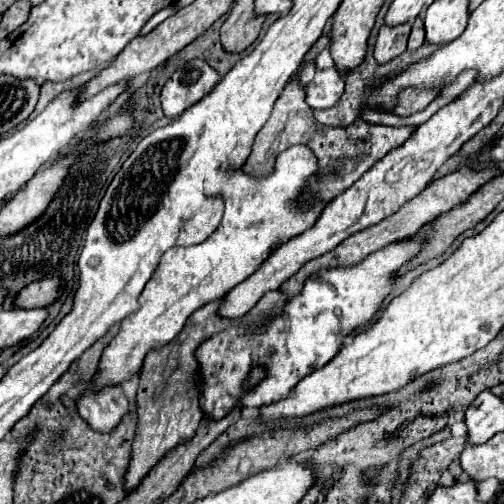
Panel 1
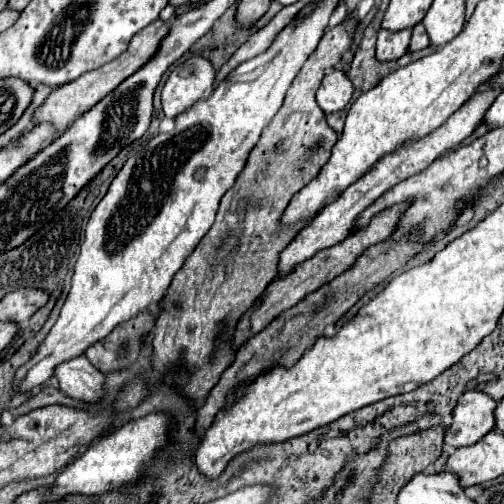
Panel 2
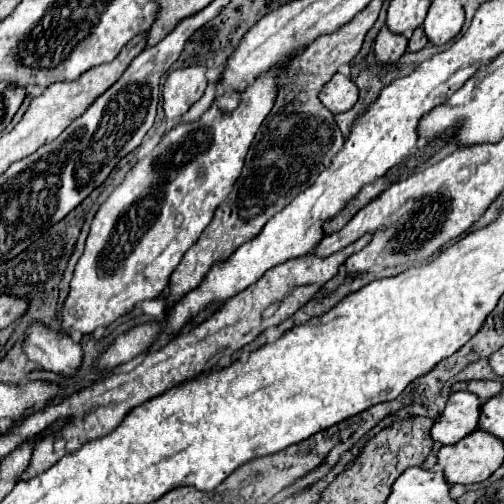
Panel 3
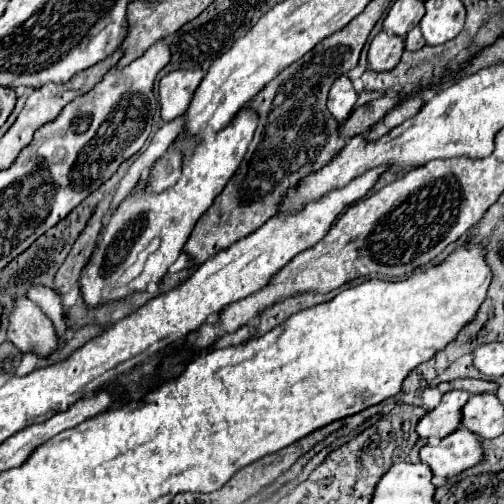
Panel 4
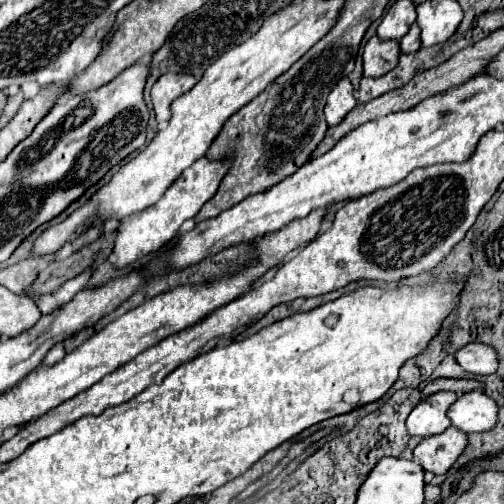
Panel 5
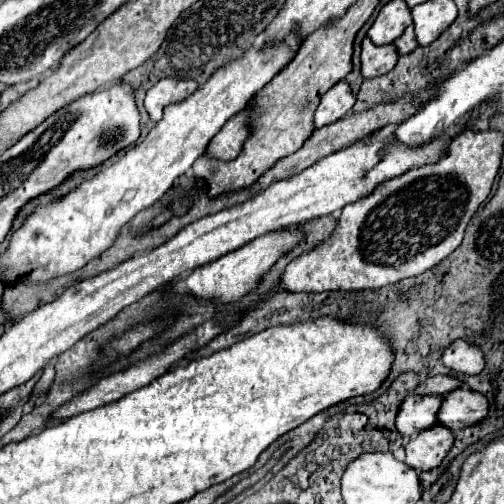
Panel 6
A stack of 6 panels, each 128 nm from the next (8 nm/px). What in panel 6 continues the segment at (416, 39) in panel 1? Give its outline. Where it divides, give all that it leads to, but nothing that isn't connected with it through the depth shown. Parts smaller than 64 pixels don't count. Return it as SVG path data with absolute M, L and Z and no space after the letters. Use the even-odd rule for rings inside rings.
M408 26L404 34L394 42L394 46L398 48L398 54L410 54L418 46L418 40L414 36L414 26Z

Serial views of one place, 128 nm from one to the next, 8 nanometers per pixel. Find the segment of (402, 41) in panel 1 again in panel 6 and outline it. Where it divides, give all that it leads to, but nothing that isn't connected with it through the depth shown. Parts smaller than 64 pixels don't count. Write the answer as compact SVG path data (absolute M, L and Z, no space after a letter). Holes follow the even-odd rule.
M364 38L362 42L362 76L364 78L374 78L374 76L382 76L386 72L390 72L396 62L398 62L398 52L394 44L388 46L376 46L372 44L370 38Z

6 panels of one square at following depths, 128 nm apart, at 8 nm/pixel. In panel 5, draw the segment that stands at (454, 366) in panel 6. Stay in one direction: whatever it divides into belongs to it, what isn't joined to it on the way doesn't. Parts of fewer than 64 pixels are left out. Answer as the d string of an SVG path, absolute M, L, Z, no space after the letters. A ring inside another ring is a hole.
M472 342L460 348L454 356L458 364L472 374L494 374L498 370L498 354L488 344Z

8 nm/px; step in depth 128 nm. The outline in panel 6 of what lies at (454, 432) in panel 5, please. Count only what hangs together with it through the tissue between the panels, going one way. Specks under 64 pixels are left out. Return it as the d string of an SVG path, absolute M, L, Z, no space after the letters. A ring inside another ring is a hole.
M434 426L418 436L410 438L404 446L406 458L404 462L416 470L432 470L438 468L444 460L444 456L450 452L454 444L454 434L444 426Z

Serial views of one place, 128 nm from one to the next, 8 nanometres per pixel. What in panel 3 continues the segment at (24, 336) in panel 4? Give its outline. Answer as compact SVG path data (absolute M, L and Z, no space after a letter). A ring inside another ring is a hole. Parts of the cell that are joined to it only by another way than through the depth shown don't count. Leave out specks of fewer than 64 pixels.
M32 324L28 328L24 352L44 370L66 378L78 372L84 358L80 344L76 344L70 336L52 332L48 326L42 324Z

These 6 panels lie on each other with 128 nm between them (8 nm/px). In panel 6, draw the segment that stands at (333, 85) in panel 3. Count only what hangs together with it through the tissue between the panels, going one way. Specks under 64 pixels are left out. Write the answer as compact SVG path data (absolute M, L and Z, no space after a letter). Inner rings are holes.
M340 80L332 90L328 90L322 96L322 102L316 110L316 128L332 124L342 116L346 116L352 110L354 102L356 102L356 96L352 94L350 86L344 80Z

